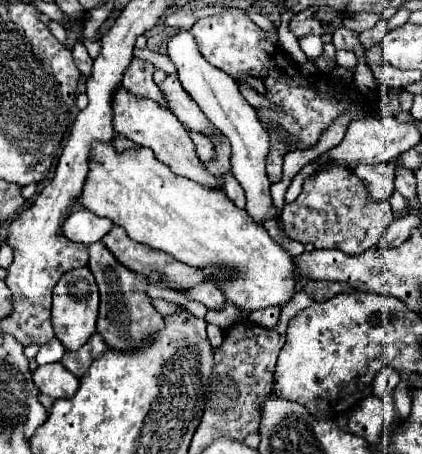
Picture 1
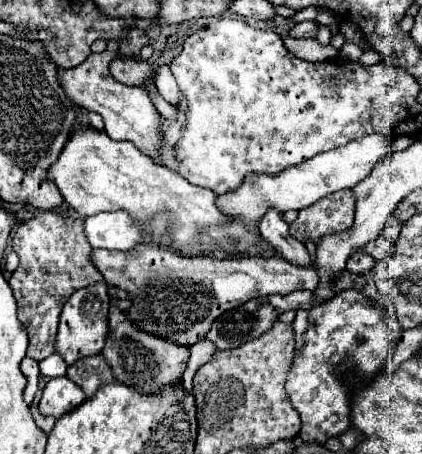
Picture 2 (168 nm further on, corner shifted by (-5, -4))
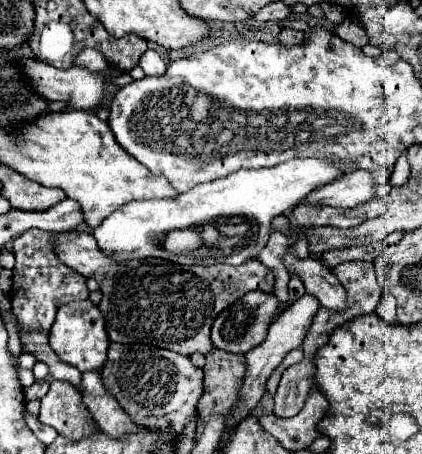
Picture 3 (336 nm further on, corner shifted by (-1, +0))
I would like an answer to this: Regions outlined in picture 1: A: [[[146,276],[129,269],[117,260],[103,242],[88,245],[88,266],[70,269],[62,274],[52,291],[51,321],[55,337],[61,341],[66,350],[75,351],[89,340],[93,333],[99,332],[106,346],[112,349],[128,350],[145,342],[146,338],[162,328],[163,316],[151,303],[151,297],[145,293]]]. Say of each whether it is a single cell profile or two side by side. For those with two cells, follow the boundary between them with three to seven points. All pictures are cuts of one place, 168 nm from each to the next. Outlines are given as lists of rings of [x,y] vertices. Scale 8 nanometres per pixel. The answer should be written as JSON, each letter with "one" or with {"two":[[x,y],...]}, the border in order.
{"A":{"two":[[88,266],[99,293],[99,305],[95,321],[96,331]]}}

